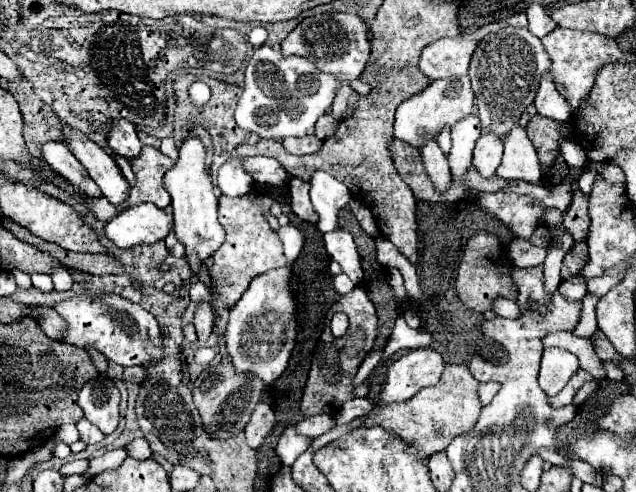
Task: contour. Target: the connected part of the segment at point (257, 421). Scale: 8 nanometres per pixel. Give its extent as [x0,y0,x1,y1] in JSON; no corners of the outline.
[244,402,276,448]

